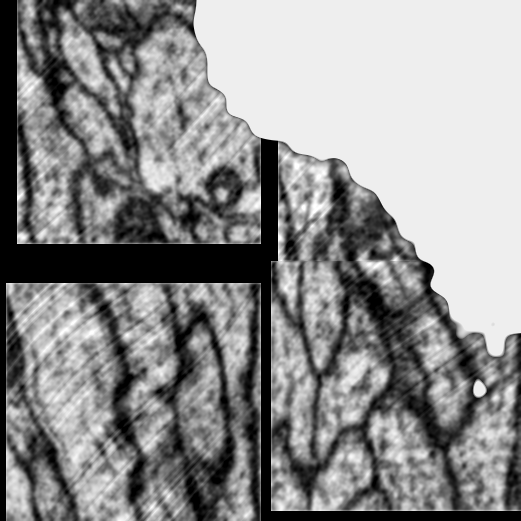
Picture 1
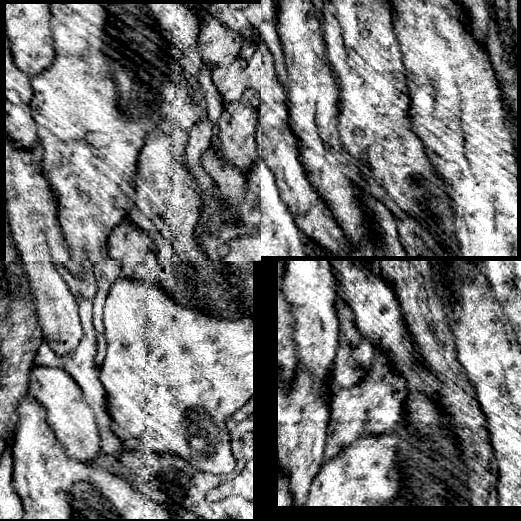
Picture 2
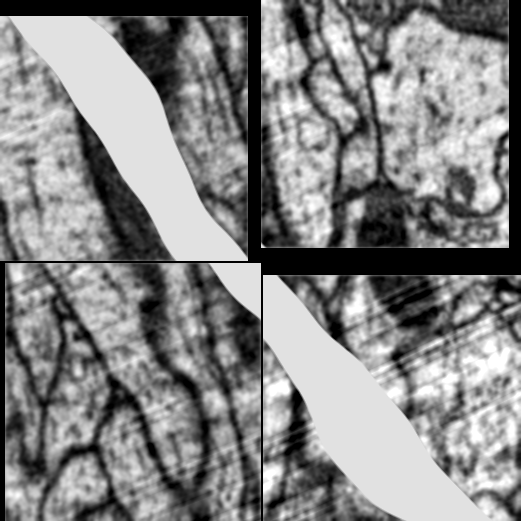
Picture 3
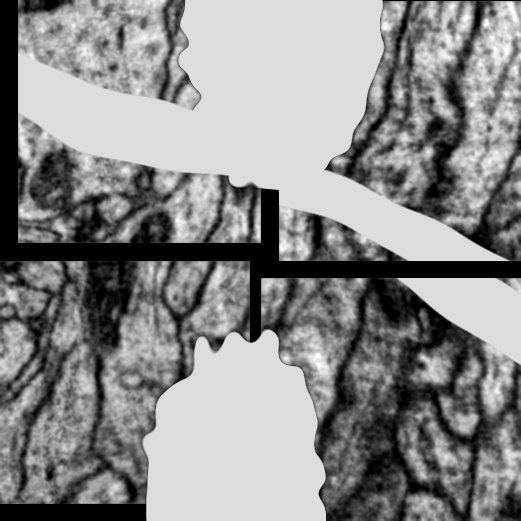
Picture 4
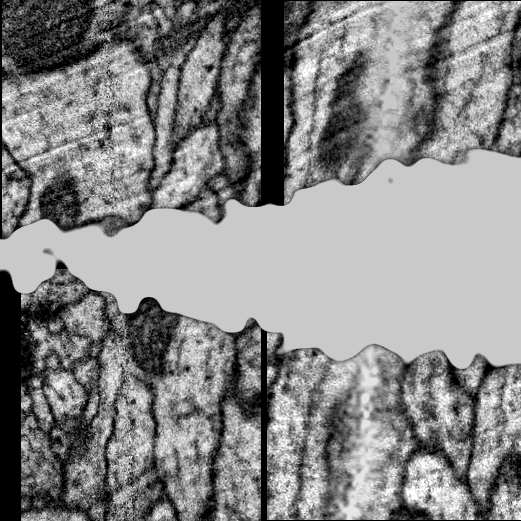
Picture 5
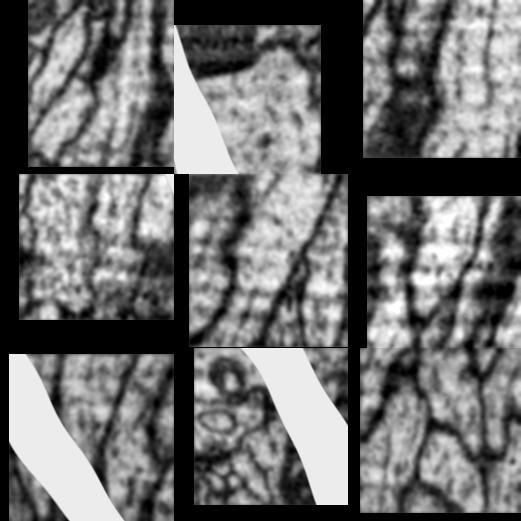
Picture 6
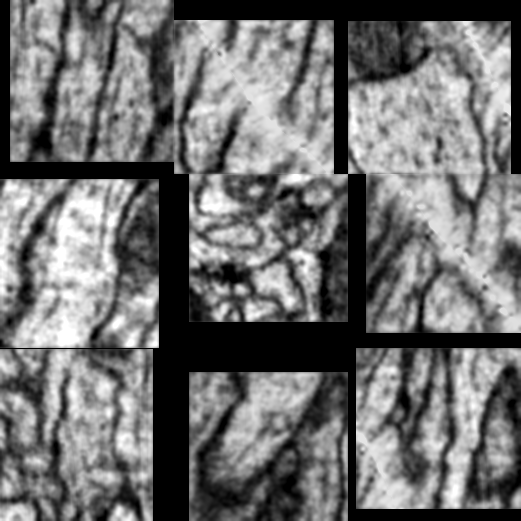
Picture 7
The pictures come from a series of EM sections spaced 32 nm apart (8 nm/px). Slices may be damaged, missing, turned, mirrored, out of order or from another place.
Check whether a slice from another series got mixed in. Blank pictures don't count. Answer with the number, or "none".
none

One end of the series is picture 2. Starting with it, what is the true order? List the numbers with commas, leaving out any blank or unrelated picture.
2, 4, 5, 7, 1, 6, 3

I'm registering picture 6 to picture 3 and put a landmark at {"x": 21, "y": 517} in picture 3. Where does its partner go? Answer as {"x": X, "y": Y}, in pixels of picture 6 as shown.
{"x": 505, "y": 493}

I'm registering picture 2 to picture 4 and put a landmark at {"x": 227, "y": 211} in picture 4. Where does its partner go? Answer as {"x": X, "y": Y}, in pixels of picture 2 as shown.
{"x": 3, "y": 472}

